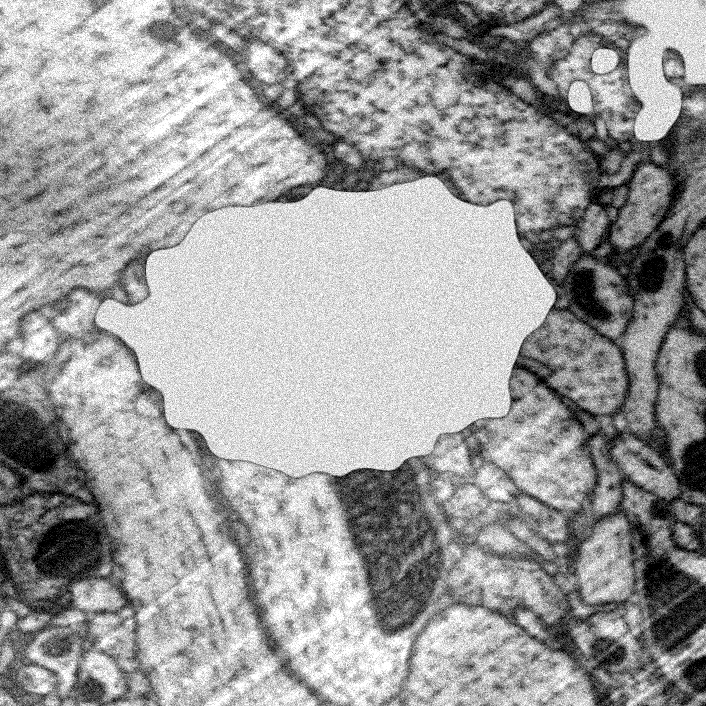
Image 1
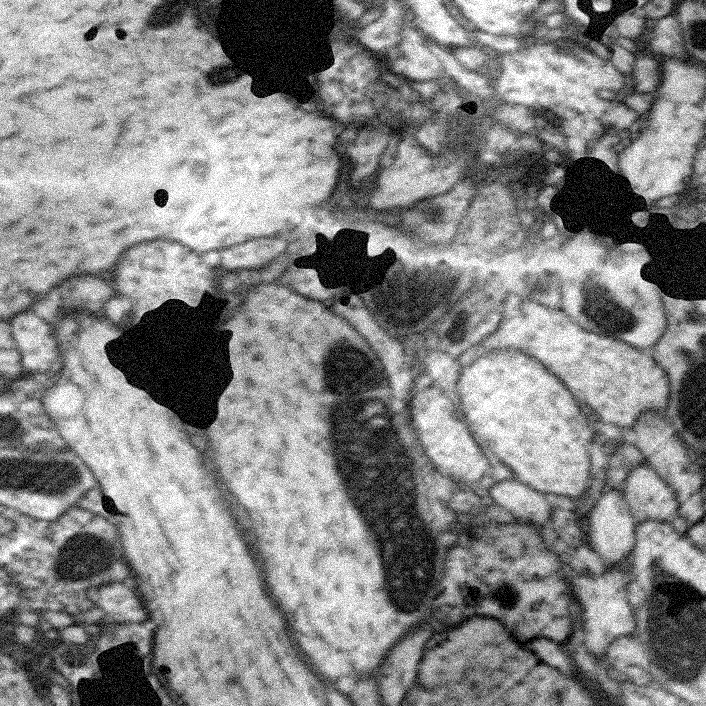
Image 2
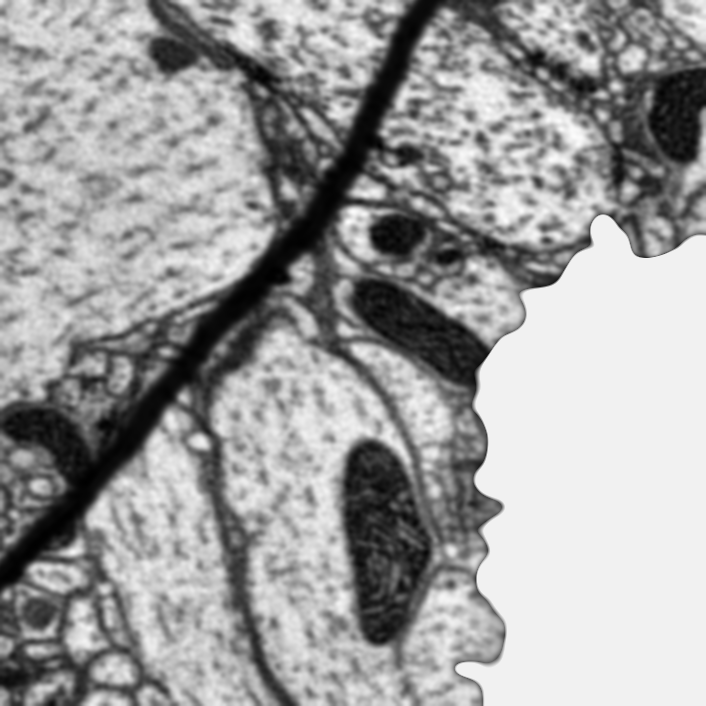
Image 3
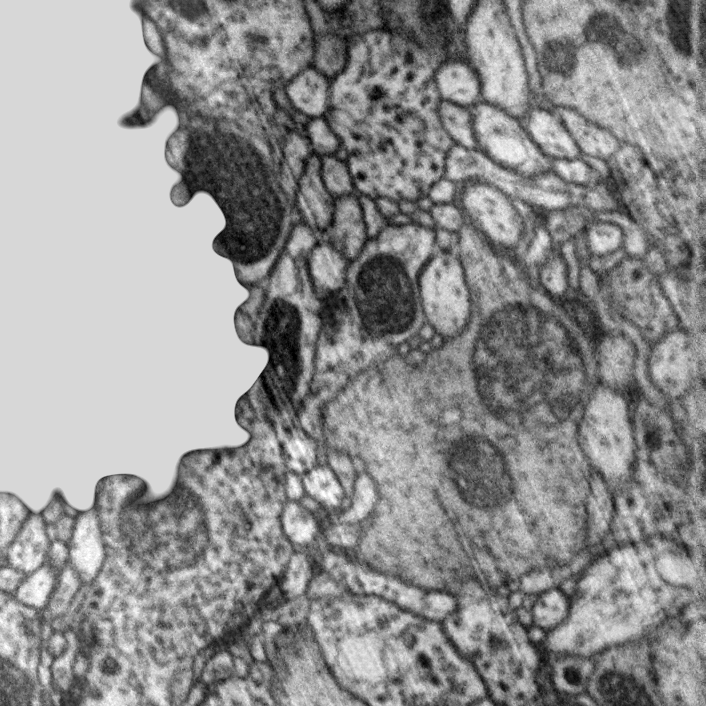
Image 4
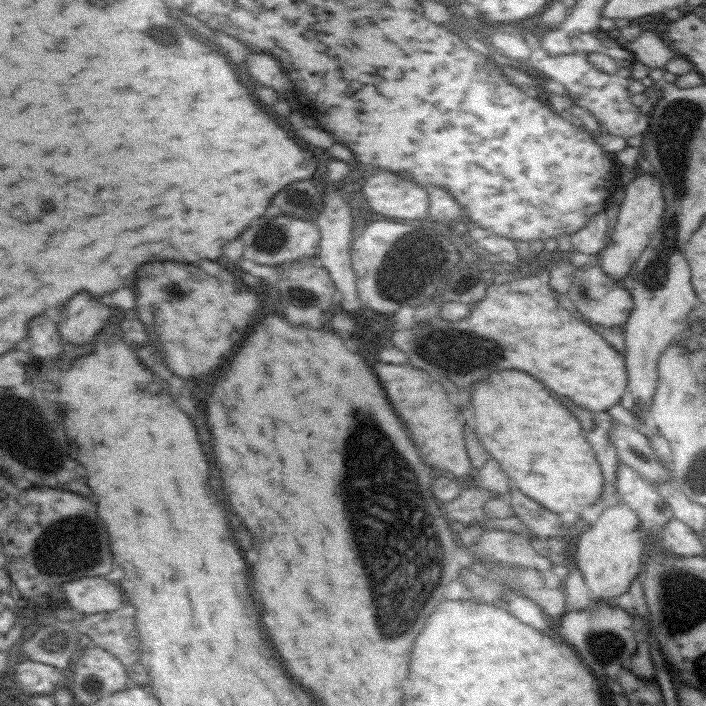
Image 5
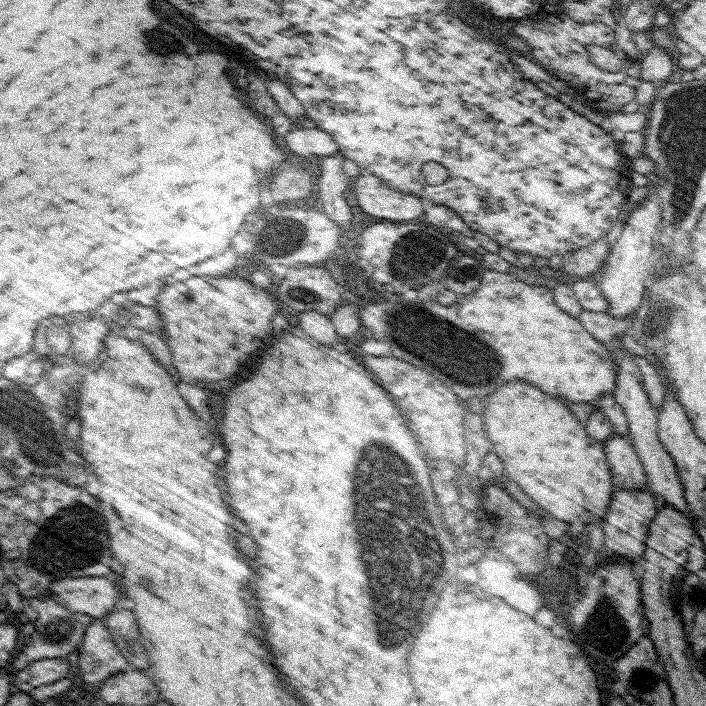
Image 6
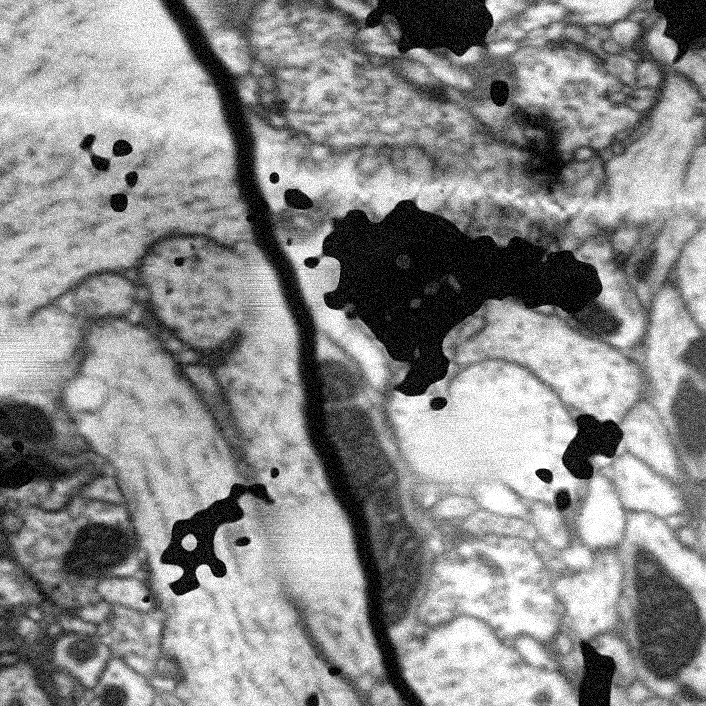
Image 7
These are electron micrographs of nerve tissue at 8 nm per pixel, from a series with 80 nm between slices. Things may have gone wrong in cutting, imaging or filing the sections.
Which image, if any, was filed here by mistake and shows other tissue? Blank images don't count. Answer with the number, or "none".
4

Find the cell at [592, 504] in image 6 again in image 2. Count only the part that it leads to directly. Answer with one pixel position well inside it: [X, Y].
[527, 417]

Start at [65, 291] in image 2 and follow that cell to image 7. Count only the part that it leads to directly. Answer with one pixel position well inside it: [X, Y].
[114, 296]

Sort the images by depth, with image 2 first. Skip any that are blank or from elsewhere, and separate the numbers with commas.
2, 7, 1, 5, 6, 3

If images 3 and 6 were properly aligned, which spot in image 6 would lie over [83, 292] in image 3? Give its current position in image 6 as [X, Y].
[52, 270]

